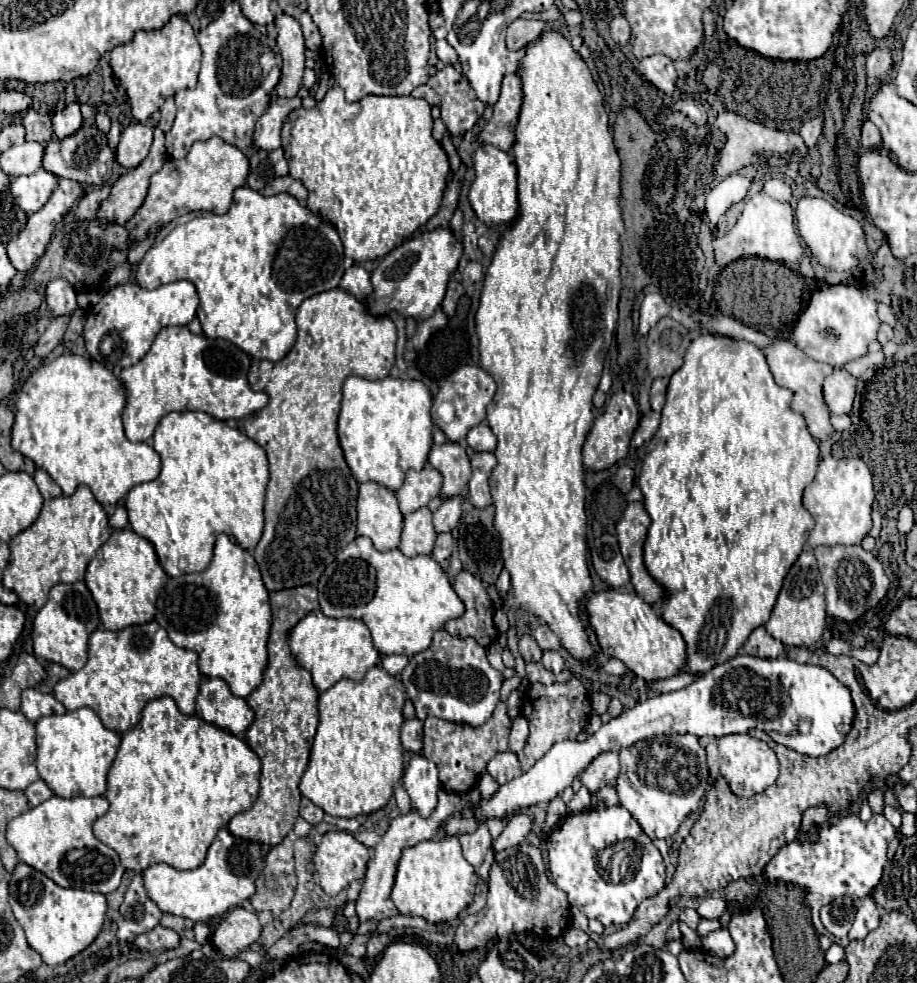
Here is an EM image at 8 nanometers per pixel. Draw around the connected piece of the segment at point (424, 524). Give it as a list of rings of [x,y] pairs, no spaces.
[[[419,508],[417,512],[405,516],[405,528],[403,528],[399,550],[405,556],[431,554],[435,538],[437,532],[433,526],[433,512],[429,508]]]

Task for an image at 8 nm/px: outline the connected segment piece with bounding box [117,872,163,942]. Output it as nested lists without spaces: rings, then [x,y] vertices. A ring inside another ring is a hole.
[[[137,872],[125,892],[125,900],[119,908],[117,920],[117,938],[133,942],[139,934],[155,928],[163,912],[159,906],[147,896],[143,886],[143,874]]]

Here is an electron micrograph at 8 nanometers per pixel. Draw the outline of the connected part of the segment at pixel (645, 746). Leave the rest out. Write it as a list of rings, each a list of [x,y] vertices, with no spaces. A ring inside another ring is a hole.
[[[693,738],[691,746],[679,746],[673,742],[655,744],[655,740],[643,740],[635,746],[619,750],[621,774],[617,778],[619,804],[631,812],[649,838],[669,838],[677,832],[683,818],[699,808],[699,800],[707,790],[709,766],[705,748]]]

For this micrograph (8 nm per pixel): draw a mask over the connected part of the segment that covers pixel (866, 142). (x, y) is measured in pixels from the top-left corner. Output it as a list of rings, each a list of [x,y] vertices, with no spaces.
[[[865,122],[863,124],[863,136],[861,136],[861,146],[865,150],[877,150],[881,148],[881,134],[879,134],[879,128],[873,124],[873,122]]]

